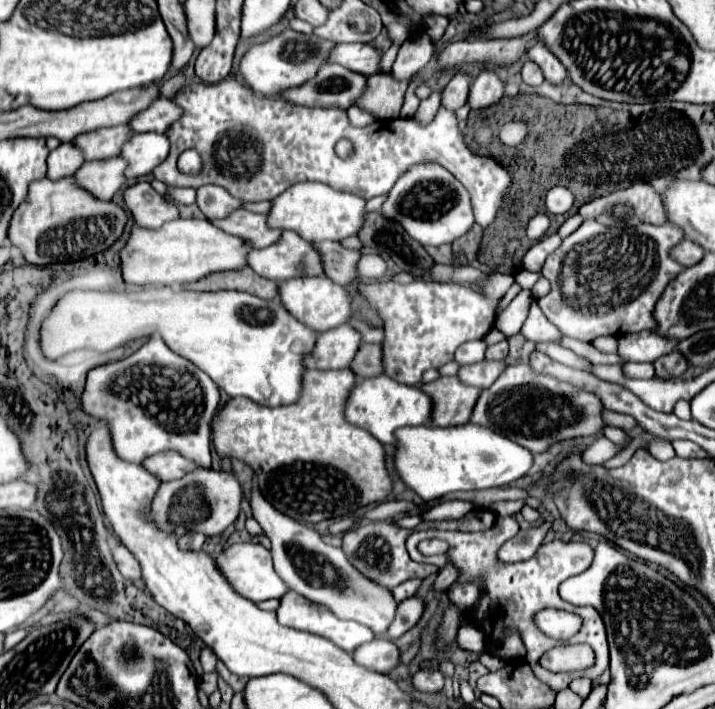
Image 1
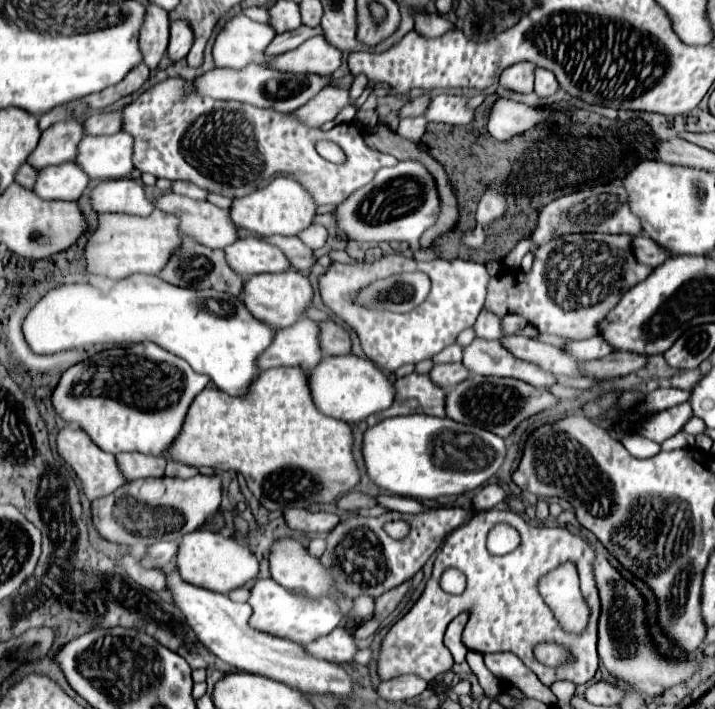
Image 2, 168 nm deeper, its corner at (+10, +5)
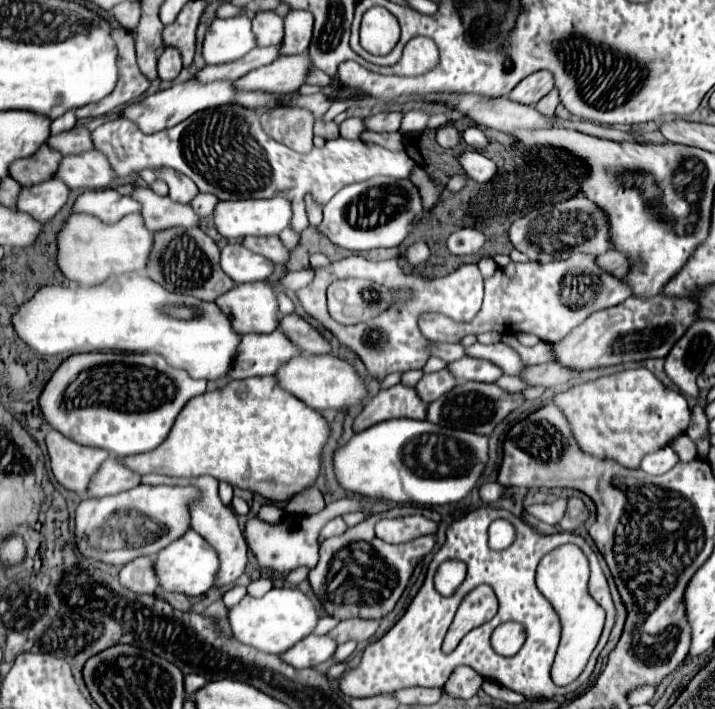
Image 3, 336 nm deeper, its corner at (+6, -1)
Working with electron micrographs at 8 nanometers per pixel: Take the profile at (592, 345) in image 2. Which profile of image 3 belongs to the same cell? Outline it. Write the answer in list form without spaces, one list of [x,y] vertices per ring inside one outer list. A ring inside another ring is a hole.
[[[503,335],[501,341],[505,345],[509,345],[509,347],[513,347],[521,355],[521,359],[525,359],[525,365],[537,365],[537,363],[547,363],[549,361],[549,349],[551,347],[547,343],[543,343],[543,341],[537,343],[535,347],[523,347],[515,339],[515,335]]]

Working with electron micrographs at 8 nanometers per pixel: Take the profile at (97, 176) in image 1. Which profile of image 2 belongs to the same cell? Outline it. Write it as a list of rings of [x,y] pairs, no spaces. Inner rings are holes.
[[[61,163],[39,171],[33,191],[41,199],[77,201],[89,185],[89,175],[77,163]]]

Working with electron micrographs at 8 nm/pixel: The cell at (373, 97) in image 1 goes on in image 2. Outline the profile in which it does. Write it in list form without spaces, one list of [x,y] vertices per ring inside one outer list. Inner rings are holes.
[[[329,85],[313,101],[297,109],[295,115],[309,125],[323,125],[335,119],[347,105],[355,105],[355,99],[349,95],[349,89]]]

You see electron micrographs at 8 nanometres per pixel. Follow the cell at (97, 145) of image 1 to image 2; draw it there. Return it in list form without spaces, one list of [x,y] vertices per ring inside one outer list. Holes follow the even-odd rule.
[[[59,121],[51,125],[39,139],[37,149],[29,155],[27,163],[37,169],[61,165],[77,159],[77,145],[85,137],[85,127],[79,121]]]

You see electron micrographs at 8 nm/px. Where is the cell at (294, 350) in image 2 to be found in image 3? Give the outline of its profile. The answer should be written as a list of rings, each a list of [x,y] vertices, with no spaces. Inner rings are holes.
[[[273,331],[269,335],[243,335],[229,377],[247,379],[257,375],[273,375],[281,363],[299,353],[301,351],[281,331]]]

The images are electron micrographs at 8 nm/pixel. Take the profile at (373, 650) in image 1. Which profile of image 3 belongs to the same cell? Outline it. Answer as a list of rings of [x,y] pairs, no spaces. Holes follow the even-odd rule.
[[[309,635],[301,639],[301,643],[295,643],[291,651],[285,651],[281,659],[289,663],[291,667],[305,669],[305,667],[313,667],[323,661],[329,661],[335,649],[337,649],[337,643],[329,639],[327,635]]]

